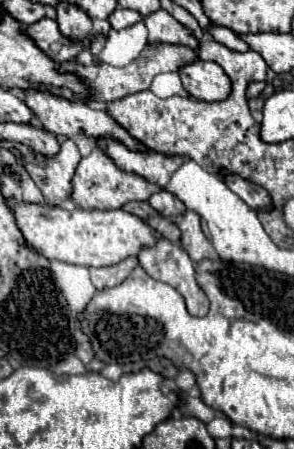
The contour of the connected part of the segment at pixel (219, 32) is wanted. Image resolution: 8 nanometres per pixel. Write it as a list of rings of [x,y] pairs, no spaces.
[[[210,23],[208,33],[210,33],[218,43],[224,43],[224,45],[230,47],[230,49],[236,49],[236,51],[248,51],[248,49],[250,49],[250,47],[248,47],[242,39],[238,39],[228,27],[220,27],[220,25]]]

